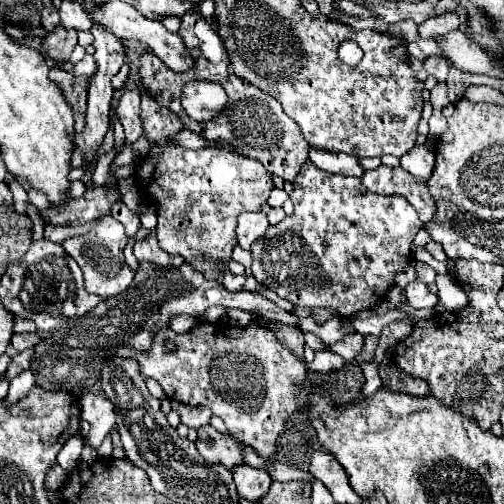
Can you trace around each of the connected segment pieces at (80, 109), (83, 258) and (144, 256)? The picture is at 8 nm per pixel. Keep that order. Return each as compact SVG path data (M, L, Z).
M52 68L48 78L62 90L66 102L72 106L74 112L74 130L82 132L84 126L84 112L86 112L86 76L72 76L62 68Z
M102 216L90 234L68 238L62 242L64 250L78 262L78 266L84 272L84 288L90 294L98 294L102 298L110 298L124 292L134 280L134 270L124 262L126 244L128 244L128 236L124 232L124 226L116 222L112 216Z
M154 236L138 240L134 244L134 256L138 260L146 260L146 262L152 262L152 264L158 264L158 266L174 266L174 268L178 268L178 266L184 264L184 258L170 256L164 250L160 250L160 246L158 246Z

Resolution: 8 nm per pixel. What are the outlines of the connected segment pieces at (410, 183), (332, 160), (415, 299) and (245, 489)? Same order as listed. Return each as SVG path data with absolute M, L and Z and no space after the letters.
M380 166L376 170L368 170L362 174L362 184L376 194L402 194L416 210L420 220L426 224L432 220L436 212L436 202L428 192L428 184L424 178L416 178L404 168L388 168Z
M310 148L310 160L320 170L326 170L326 172L332 172L332 174L346 174L346 176L360 178L360 174L364 172L360 168L356 156L342 154L342 152L334 154L334 152L326 152L326 150L320 150L320 148Z
M420 280L406 286L406 296L408 296L408 302L412 304L412 308L416 308L416 310L424 310L424 308L432 310L438 304L438 296L432 294L428 290L428 286Z
M236 464L232 468L232 476L234 476L234 484L236 484L236 490L242 498L254 502L254 500L260 500L266 490L270 488L272 484L272 478L266 470L262 468L254 468L254 466L248 466L248 464Z

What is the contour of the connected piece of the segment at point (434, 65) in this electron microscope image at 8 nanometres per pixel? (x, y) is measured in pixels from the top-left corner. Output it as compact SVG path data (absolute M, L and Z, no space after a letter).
M438 56L426 58L426 60L424 60L424 70L426 70L428 74L434 74L439 83L446 81L448 70L446 70L446 64L442 62L442 58L438 58Z

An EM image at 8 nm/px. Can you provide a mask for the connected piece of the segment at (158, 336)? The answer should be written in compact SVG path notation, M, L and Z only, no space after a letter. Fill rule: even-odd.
M200 322L194 328L190 328L184 334L175 333L170 327L165 326L154 332L152 346L146 352L120 346L116 348L118 356L126 358L138 358L142 362L142 376L154 378L166 396L170 400L176 400L180 404L188 406L208 406L216 416L220 416L228 428L228 434L236 438L238 442L244 442L246 446L252 446L260 458L264 458L268 464L276 464L276 440L280 432L284 430L284 422L288 416L298 408L296 394L302 390L306 380L306 368L304 364L286 350L276 334L266 328L258 326L246 326L236 328L230 324L210 324ZM170 340L178 346L174 352L164 350L164 342Z

